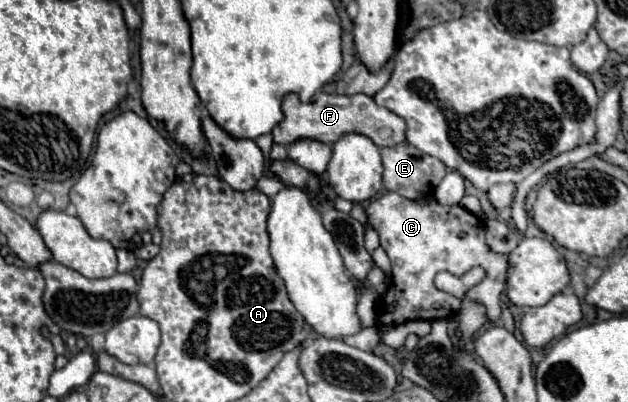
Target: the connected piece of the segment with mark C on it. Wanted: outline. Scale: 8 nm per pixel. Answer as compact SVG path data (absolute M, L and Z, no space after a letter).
M384 193L382 197L374 199L368 207L366 213L370 217L370 225L378 231L380 235L380 245L384 247L384 251L390 257L392 263L392 283L388 287L388 291L378 299L378 329L380 331L390 331L402 323L406 323L408 319L440 319L440 317L448 317L452 311L460 311L462 301L450 293L440 291L434 285L434 277L440 271L448 271L456 277L462 277L464 273L468 273L472 267L480 265L486 269L486 277L474 285L472 289L466 291L466 297L482 303L486 307L486 317L490 323L494 323L496 319L500 319L502 315L502 307L500 307L500 295L506 287L506 277L508 277L508 255L502 253L494 253L484 237L484 223L470 211L466 211L460 205L454 207L446 207L440 203L416 203L404 197L398 197L398 193Z

